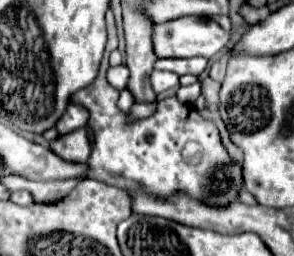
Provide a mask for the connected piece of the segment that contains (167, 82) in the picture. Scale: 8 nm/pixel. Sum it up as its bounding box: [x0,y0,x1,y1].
[150,70,178,94]

